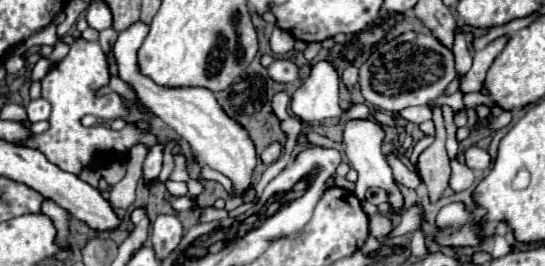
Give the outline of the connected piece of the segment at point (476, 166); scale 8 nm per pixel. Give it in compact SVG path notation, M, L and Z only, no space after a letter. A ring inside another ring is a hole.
M471 146L467 152L465 152L465 162L471 170L485 170L489 168L491 164L491 156L487 150L483 148L477 148L477 146Z

